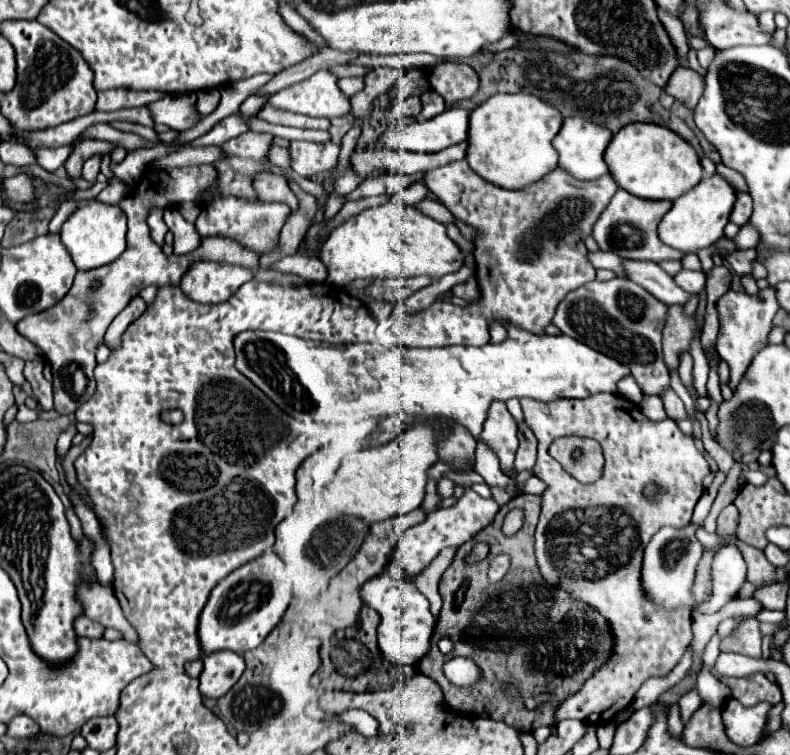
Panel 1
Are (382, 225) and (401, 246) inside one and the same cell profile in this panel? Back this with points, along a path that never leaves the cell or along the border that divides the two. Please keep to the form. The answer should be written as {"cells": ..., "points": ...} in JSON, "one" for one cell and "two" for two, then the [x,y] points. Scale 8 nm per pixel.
{"cells":"one","points":[[396,233]]}

